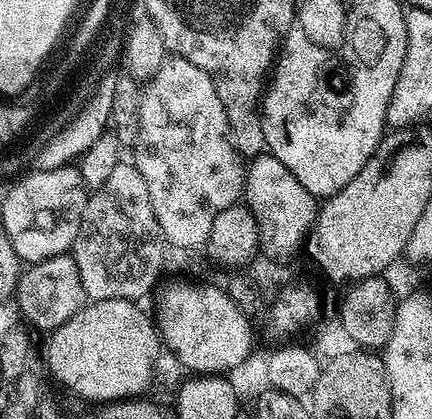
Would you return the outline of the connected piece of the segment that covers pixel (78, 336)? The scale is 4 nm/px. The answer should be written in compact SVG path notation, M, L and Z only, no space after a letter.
M95 300L87 303L81 312L72 314L64 326L49 333L50 340L44 344L44 364L50 372L70 392L83 396L86 400L126 401L138 398L154 380L160 353L160 337L155 321L146 317L146 312L133 300Z

